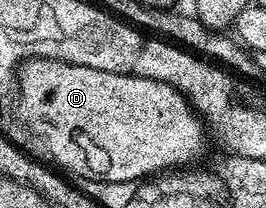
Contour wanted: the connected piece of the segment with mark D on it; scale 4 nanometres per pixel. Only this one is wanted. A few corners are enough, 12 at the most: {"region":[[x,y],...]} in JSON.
{"region":[[51,56],[18,114],[61,171],[184,168],[205,125],[165,82]]}

